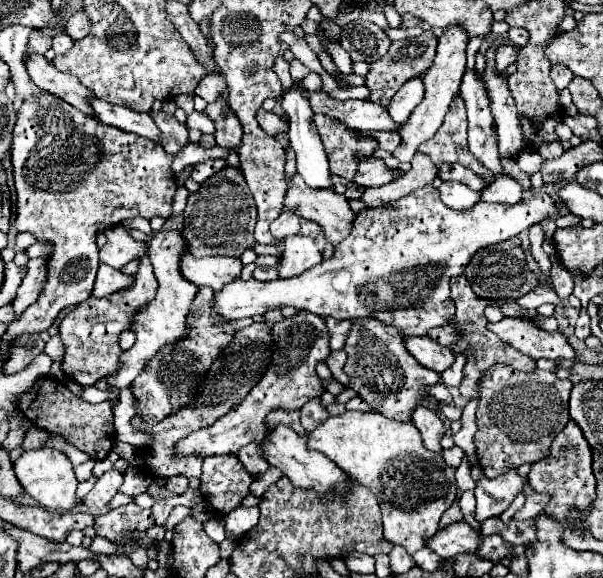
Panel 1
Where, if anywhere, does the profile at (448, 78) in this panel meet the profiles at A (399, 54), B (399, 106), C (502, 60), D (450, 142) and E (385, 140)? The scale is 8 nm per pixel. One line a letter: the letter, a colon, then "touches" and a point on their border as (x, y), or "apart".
A: touches (433, 58)
B: touches (419, 102)
C: apart
D: touches (439, 126)
E: touches (398, 143)

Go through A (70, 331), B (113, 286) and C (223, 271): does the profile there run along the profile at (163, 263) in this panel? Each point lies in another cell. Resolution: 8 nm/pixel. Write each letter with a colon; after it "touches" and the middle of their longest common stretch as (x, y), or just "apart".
A: touches (156, 289)
B: apart
C: touches (181, 272)

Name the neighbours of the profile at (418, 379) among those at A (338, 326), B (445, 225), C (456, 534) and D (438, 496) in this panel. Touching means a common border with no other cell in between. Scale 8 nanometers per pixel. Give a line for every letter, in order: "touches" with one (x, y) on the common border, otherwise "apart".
A: touches (347, 334)
B: touches (383, 323)
C: apart
D: touches (390, 417)

